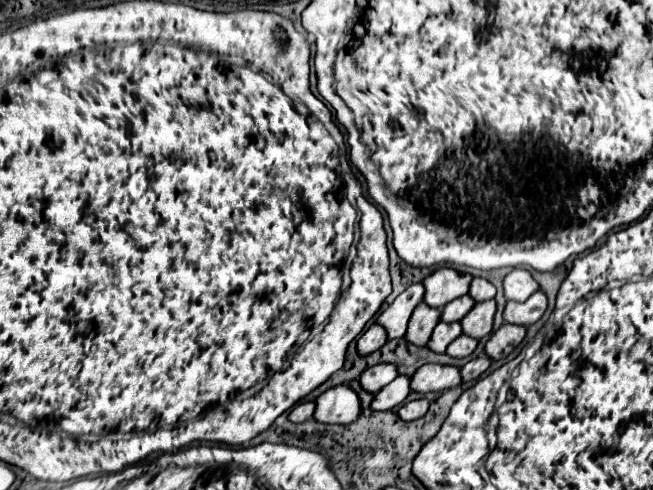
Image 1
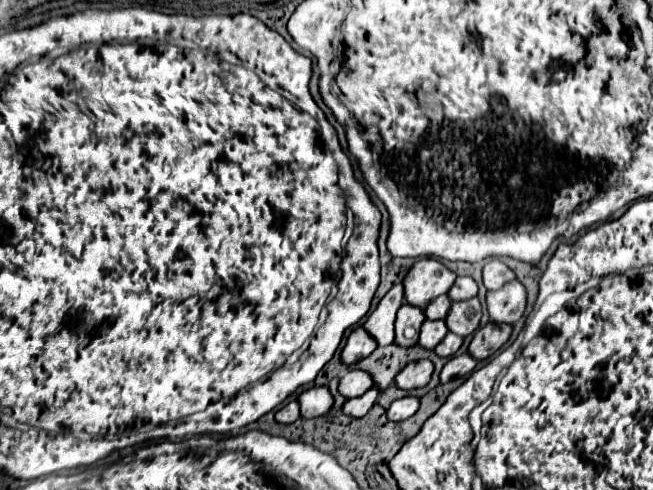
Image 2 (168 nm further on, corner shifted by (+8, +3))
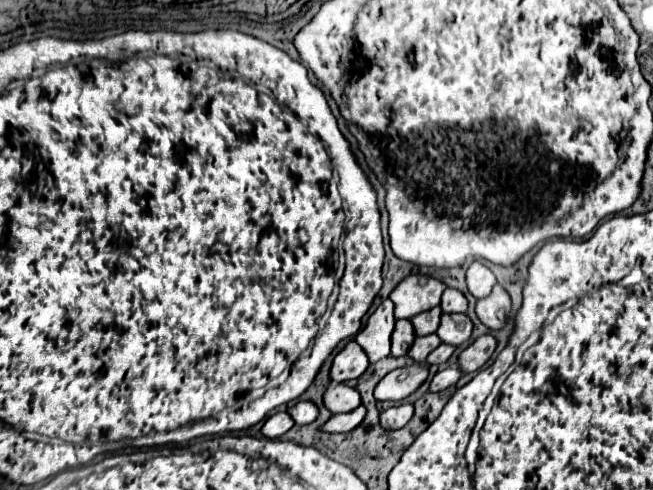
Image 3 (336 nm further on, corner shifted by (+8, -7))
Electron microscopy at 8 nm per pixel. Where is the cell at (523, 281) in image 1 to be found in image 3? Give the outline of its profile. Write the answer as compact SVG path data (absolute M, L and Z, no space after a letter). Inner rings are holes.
M474 262L468 272L466 272L466 282L468 282L468 290L472 296L476 298L486 298L490 292L492 292L492 286L496 286L496 276L494 272L480 264L480 262Z

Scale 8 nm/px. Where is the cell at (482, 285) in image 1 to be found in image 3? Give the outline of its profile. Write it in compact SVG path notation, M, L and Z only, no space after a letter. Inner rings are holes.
M446 288L444 294L442 294L440 308L442 308L442 312L466 312L468 300L466 300L466 296L460 290Z

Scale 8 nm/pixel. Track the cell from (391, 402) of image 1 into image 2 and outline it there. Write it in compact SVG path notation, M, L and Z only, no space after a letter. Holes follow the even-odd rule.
M370 388L364 396L358 396L358 398L350 398L350 400L346 400L344 406L342 406L342 412L348 414L348 416L360 418L360 416L368 414L368 410L374 406L376 400L378 400L378 392L376 392L376 388Z

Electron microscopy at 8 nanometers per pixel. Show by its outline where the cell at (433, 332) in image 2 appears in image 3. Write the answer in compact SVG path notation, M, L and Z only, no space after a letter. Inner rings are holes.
M426 334L426 336L418 336L408 352L408 356L412 356L416 362L426 362L428 354L440 346L440 338L436 334Z

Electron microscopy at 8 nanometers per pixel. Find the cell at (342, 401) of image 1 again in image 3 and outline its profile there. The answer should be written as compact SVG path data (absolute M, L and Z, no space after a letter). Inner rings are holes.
M304 400L304 402L298 402L294 406L288 408L288 414L294 418L296 424L312 424L316 418L318 418L318 406L310 400Z

